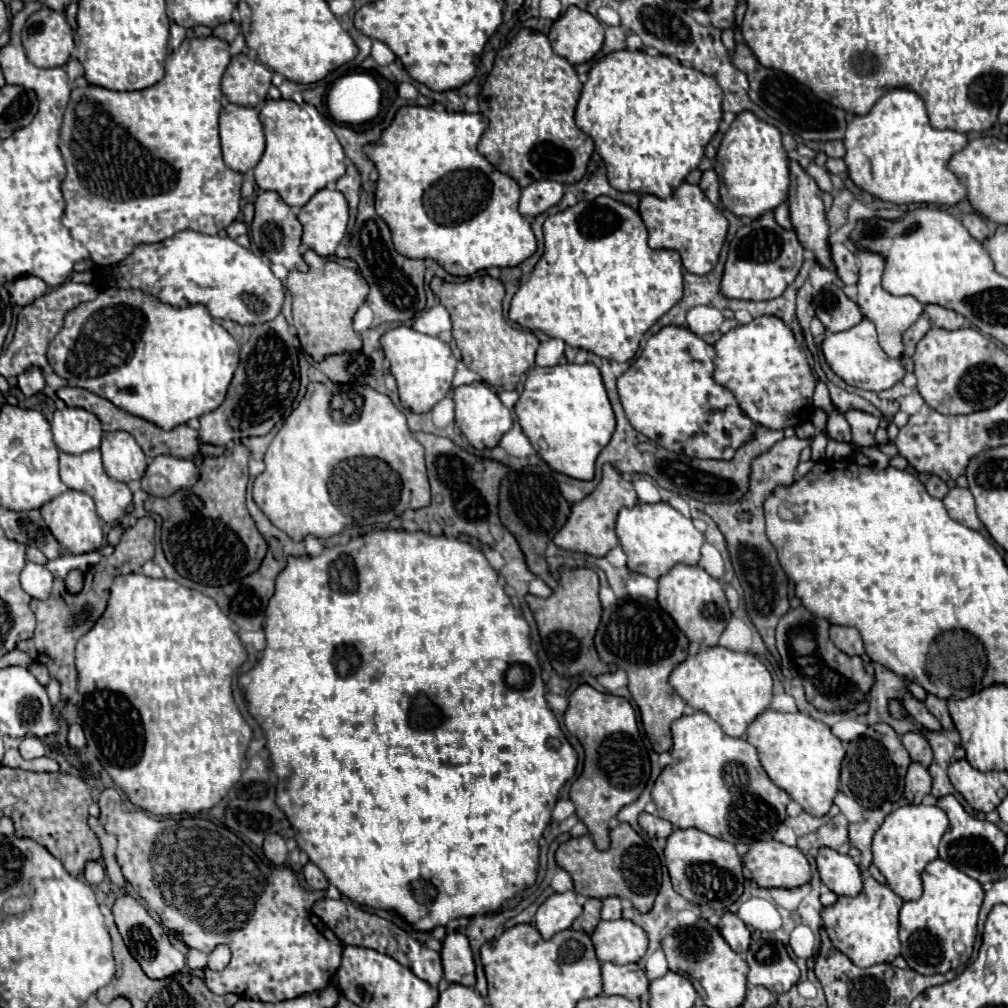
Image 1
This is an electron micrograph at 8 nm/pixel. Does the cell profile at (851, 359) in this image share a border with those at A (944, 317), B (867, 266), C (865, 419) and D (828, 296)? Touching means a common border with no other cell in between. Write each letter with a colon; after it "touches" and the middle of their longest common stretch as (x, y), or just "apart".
A: apart
B: touches (878, 341)
C: apart
D: touches (846, 329)

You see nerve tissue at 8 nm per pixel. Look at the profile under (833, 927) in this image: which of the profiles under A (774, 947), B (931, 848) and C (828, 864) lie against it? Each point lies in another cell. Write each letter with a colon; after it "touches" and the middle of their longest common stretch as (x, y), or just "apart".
A: apart
B: touches (895, 892)
C: touches (858, 893)

